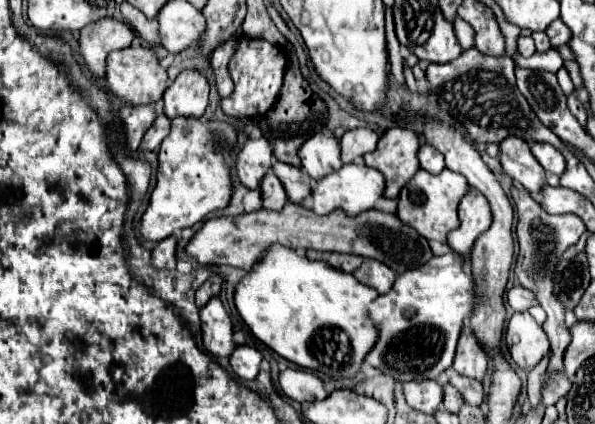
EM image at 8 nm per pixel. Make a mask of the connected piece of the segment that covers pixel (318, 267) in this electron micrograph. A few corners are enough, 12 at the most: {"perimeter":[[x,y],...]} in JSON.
{"perimeter":[[280,244],[234,302],[296,366],[354,378],[378,292]]}

